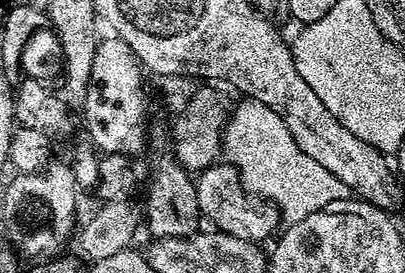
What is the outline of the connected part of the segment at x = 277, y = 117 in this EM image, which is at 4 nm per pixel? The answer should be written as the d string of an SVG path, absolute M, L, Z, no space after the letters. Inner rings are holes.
M251 98L245 101L245 104L231 109L222 139L223 159L240 173L240 183L245 193L273 200L276 203L275 211L281 217L284 215L288 224L297 224L302 218L329 204L349 199L346 182L338 182L338 178L334 178L326 166L318 166L310 154L300 149L277 109L268 108Z

